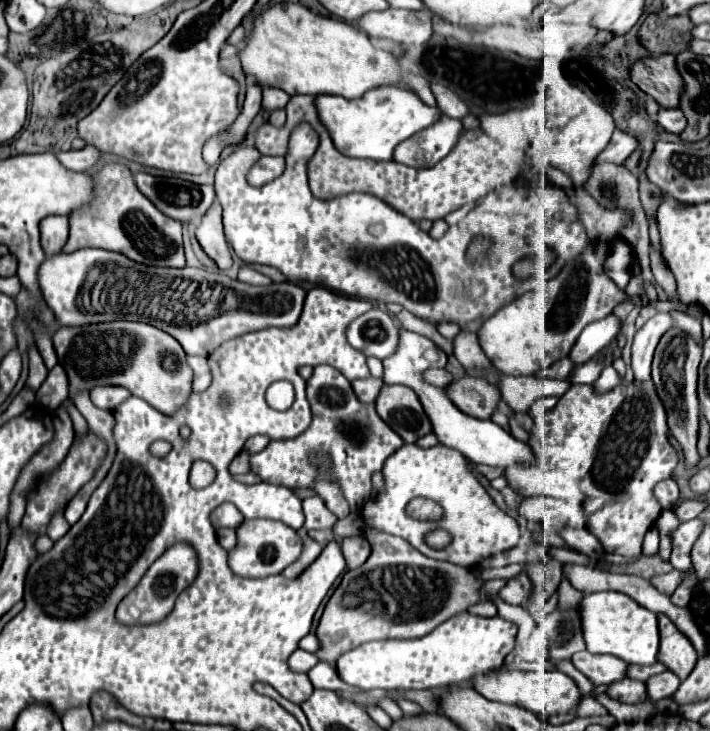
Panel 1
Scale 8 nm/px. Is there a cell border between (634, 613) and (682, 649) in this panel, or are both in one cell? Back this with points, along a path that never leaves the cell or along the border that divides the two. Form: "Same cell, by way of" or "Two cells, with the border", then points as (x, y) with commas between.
Two cells, with the border (657, 615), (659, 622), (660, 637), (657, 661)

